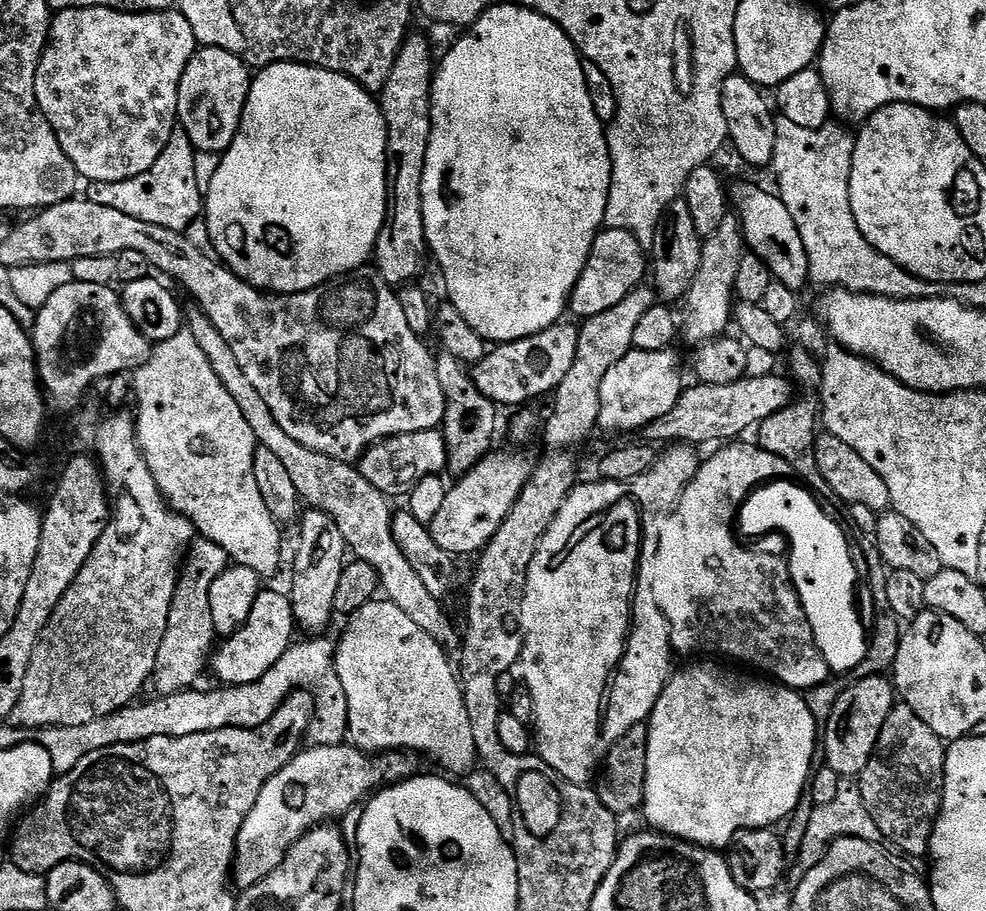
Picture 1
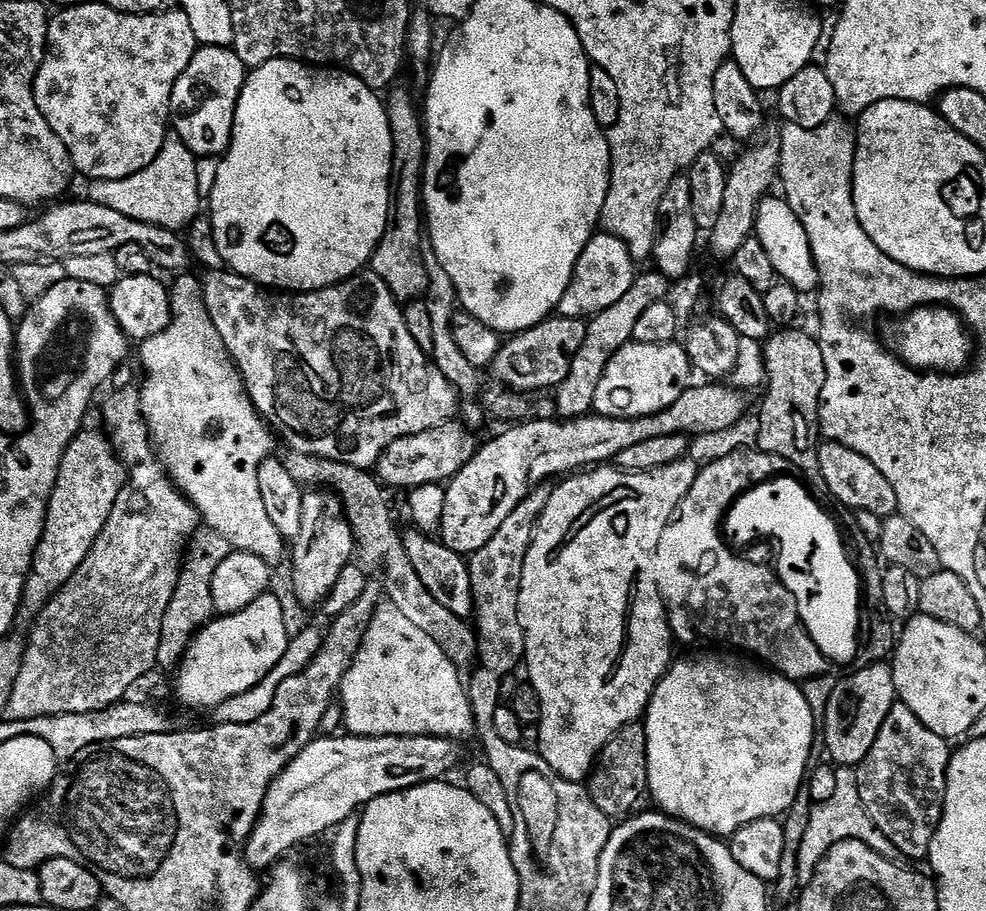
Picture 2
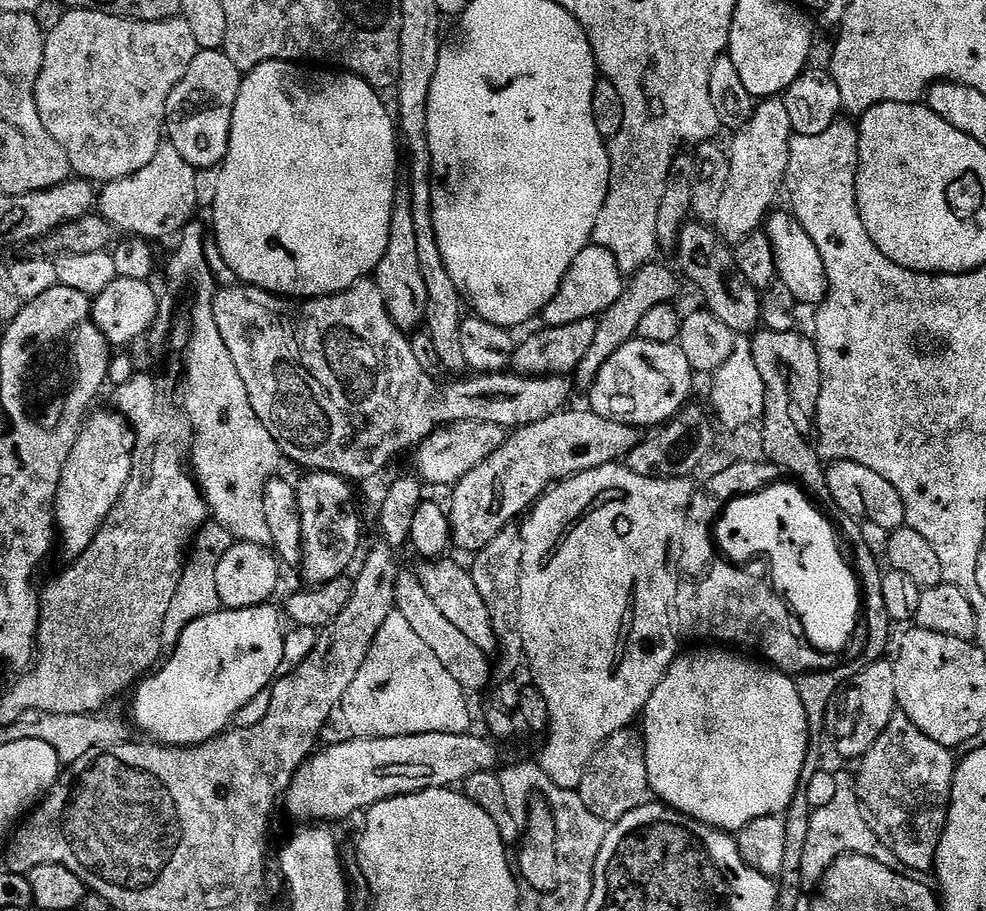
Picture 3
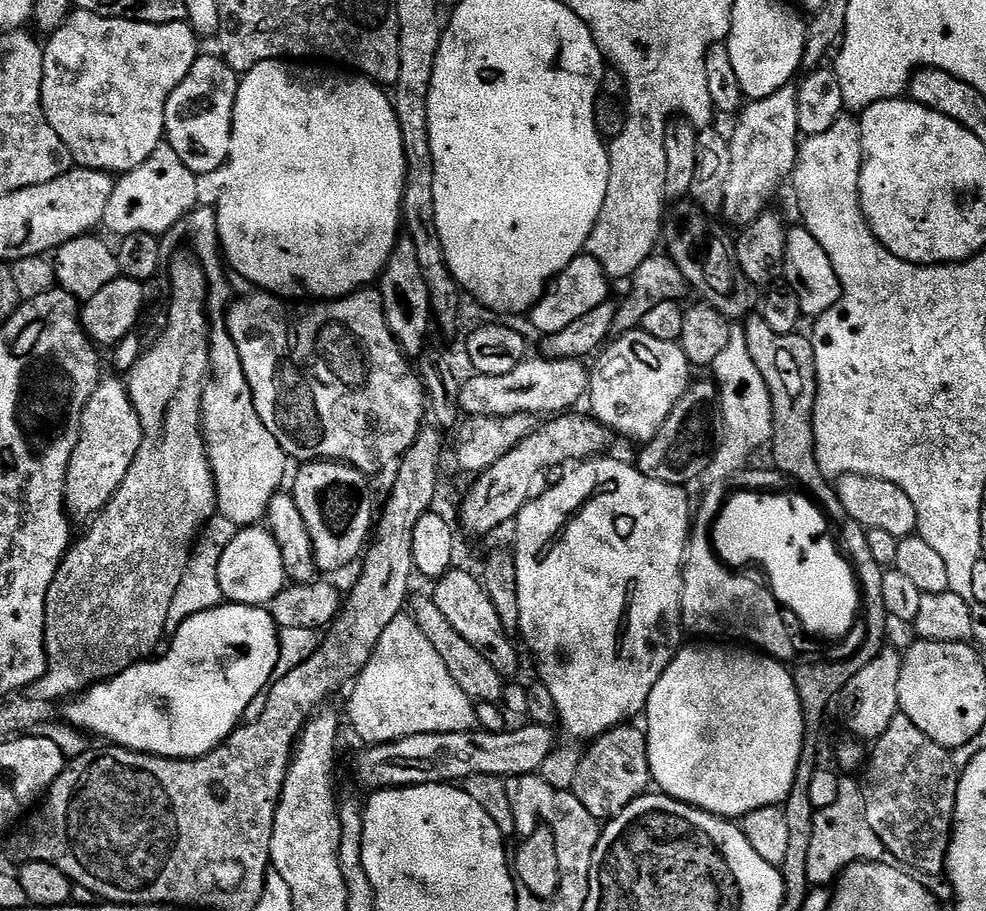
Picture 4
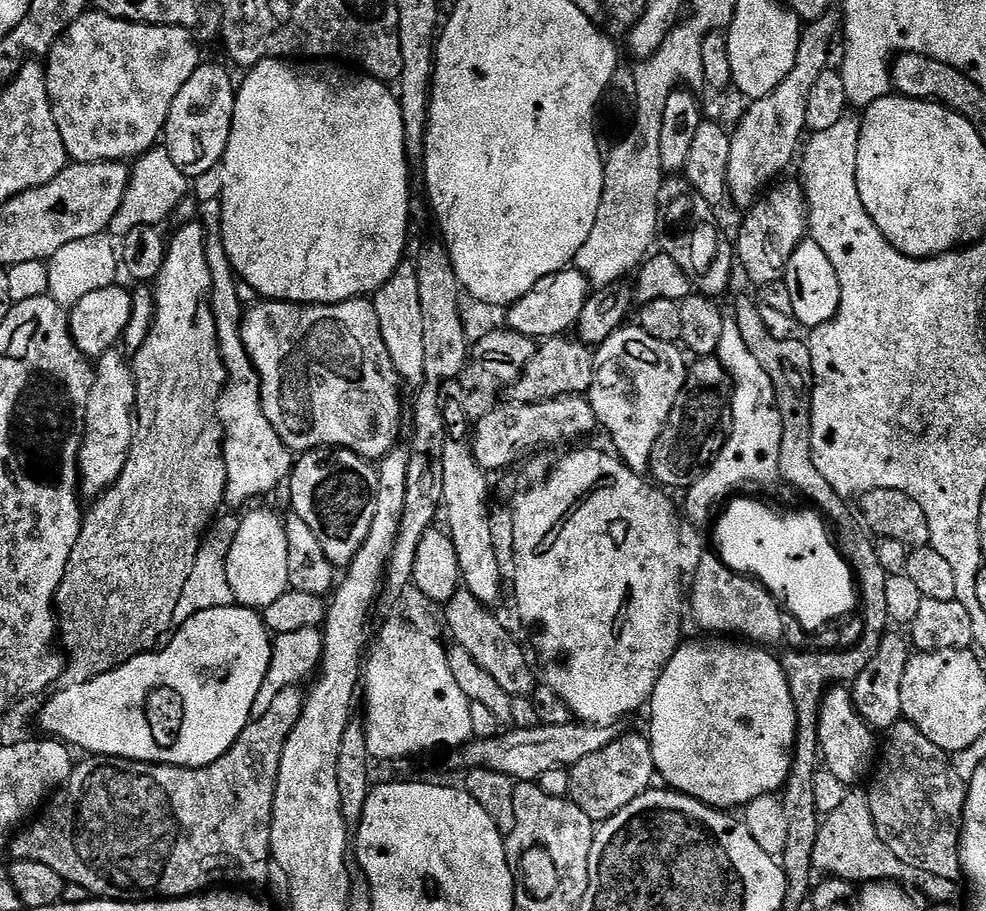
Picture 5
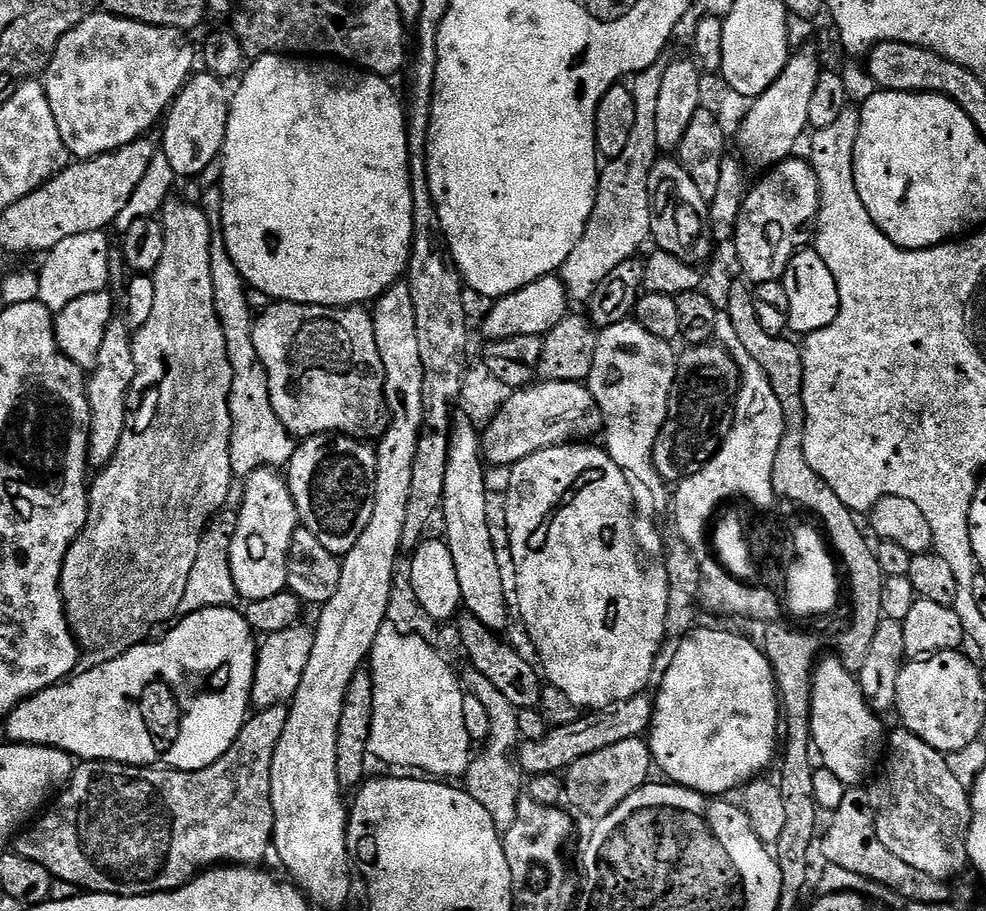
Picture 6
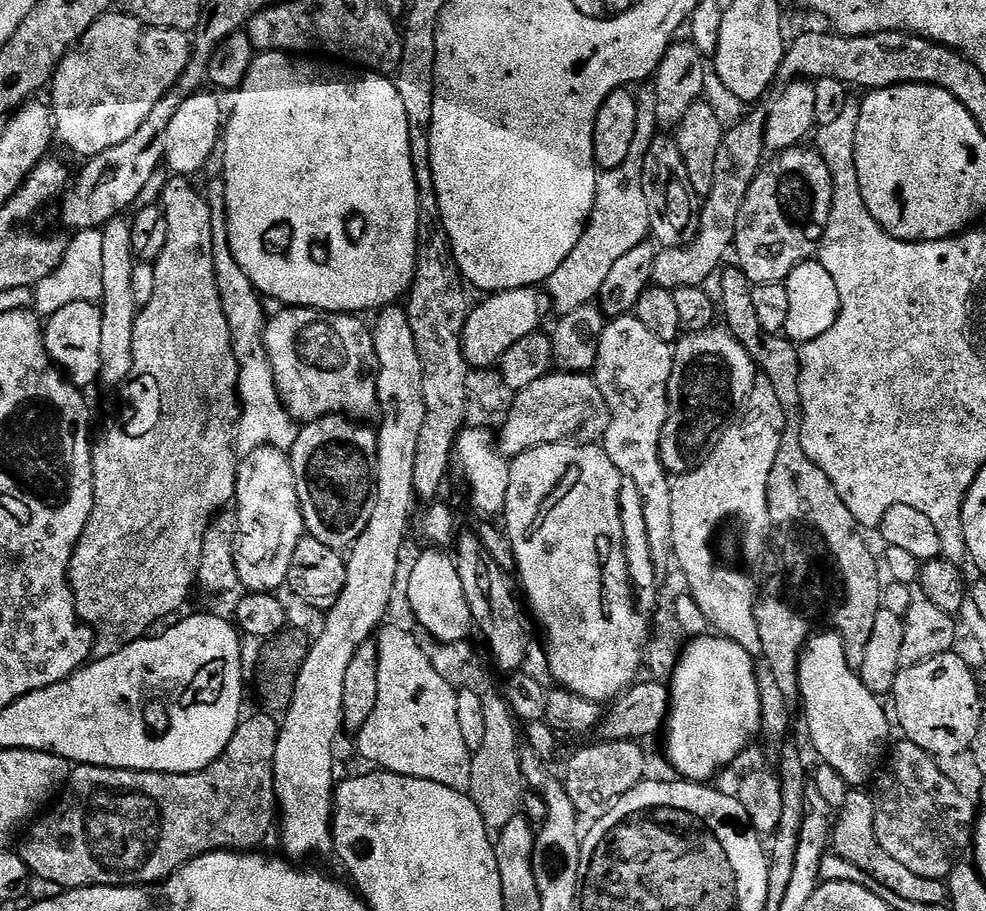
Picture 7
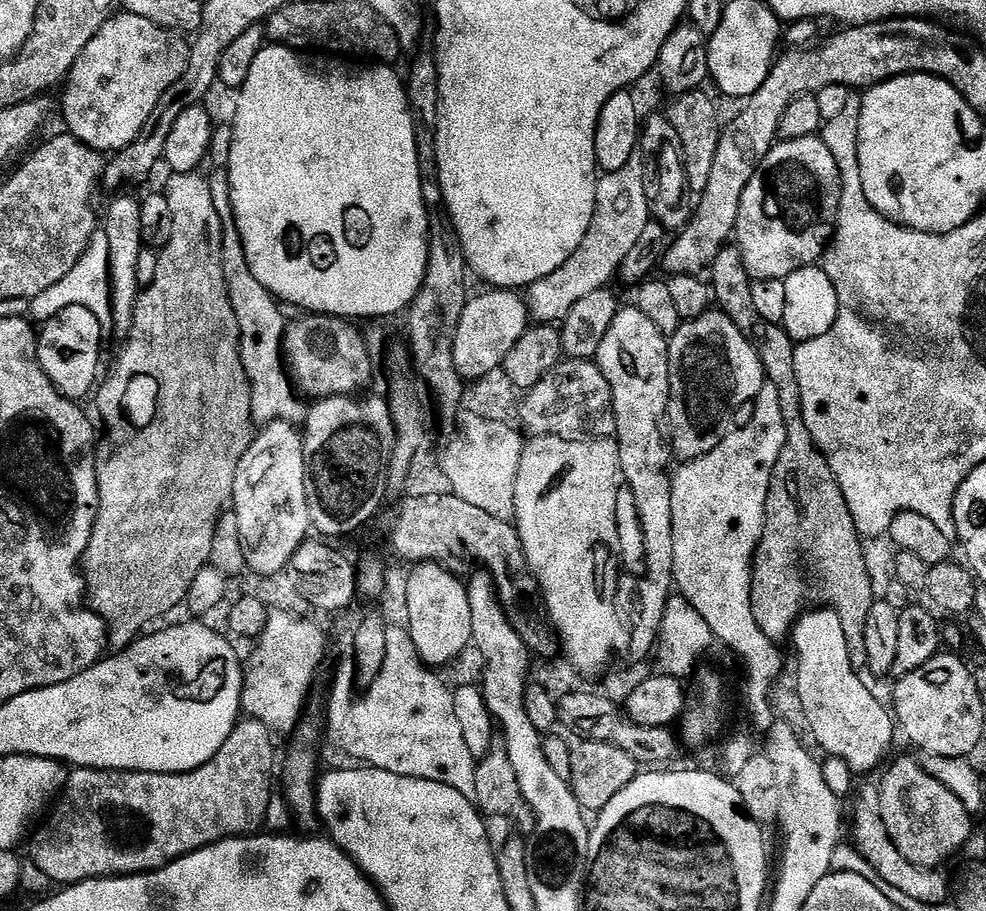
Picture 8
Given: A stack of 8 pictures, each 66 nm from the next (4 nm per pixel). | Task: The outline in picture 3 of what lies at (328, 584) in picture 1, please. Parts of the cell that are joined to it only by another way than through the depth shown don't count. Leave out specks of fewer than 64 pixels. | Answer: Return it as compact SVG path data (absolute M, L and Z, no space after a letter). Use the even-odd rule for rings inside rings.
M309 471L304 481L296 484L298 510L302 518L302 573L304 584L319 586L334 582L345 575L352 563L355 565L356 551L360 548L360 508L356 505L356 492L343 476L333 472Z

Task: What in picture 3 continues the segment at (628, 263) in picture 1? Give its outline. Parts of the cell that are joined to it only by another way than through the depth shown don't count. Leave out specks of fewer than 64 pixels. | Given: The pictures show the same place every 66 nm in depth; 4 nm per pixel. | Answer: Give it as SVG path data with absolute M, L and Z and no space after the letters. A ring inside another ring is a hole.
M589 243L588 247L580 251L578 258L574 258L558 294L554 294L554 298L544 307L543 323L547 327L560 327L582 319L598 318L610 310L618 298L622 298L625 287L626 274L620 269L614 254L602 246Z

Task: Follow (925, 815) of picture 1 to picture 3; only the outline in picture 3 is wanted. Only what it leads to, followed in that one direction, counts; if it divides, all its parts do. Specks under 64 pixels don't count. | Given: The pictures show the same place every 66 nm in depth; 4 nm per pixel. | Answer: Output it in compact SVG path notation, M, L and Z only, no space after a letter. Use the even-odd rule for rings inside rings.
M897 714L890 718L890 726L882 730L878 742L874 742L874 746L870 746L868 753L859 761L860 772L855 773L856 792L860 795L868 823L884 843L885 849L889 853L893 852L905 864L903 867L909 873L931 873L935 869L938 846L952 801L952 783L956 777L958 760L952 756L955 756L953 749L934 742L934 738L922 734L922 730L918 730L918 726L910 722L910 718Z

